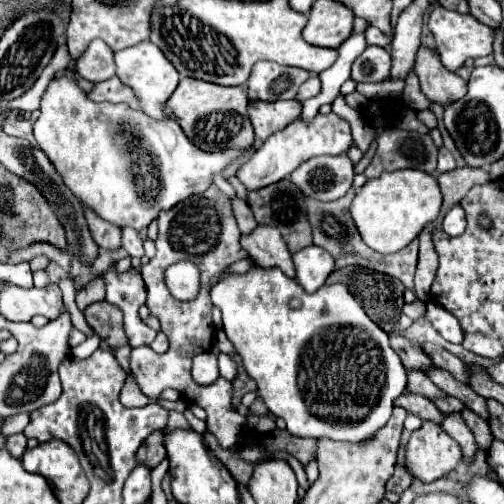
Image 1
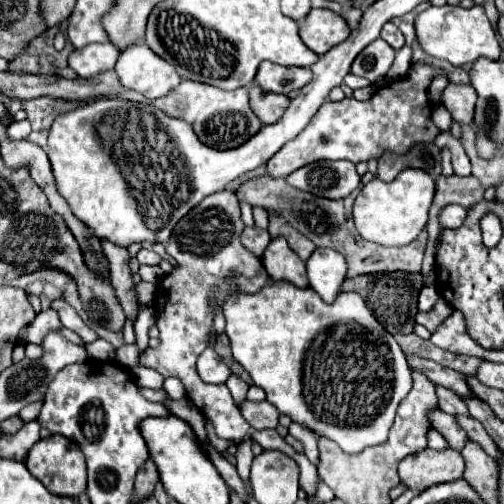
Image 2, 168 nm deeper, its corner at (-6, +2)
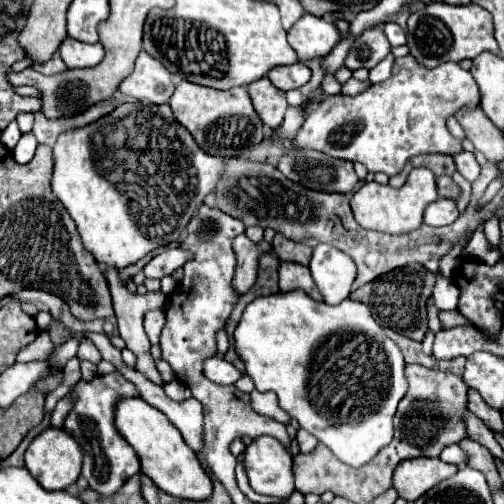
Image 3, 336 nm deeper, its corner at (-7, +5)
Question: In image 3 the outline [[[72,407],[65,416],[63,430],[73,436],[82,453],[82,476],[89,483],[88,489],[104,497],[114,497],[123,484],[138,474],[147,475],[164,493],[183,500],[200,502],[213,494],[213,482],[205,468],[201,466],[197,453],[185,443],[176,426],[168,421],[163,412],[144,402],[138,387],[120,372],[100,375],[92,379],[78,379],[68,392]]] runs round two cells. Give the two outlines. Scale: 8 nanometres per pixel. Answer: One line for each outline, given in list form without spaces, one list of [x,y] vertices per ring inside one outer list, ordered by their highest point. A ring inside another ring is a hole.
[[[113,372],[110,374],[100,375],[99,373],[92,379],[78,379],[68,392],[71,399],[72,407],[65,416],[63,422],[63,430],[73,436],[73,439],[79,444],[82,453],[82,476],[89,483],[88,489],[94,490],[96,494],[104,497],[114,497],[118,494],[118,491],[123,484],[131,479],[131,476],[138,474],[141,471],[141,462],[139,461],[139,455],[135,452],[135,449],[129,445],[127,439],[121,435],[121,432],[117,430],[116,426],[116,406],[124,399],[142,399],[138,387],[134,382],[131,382],[125,378],[120,372]]]
[[[124,399],[116,406],[116,426],[139,455],[142,474],[151,478],[161,491],[196,502],[207,500],[213,494],[213,482],[201,466],[197,453],[187,446],[182,434],[163,412],[147,405],[143,399]]]

